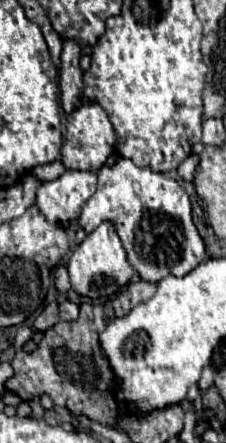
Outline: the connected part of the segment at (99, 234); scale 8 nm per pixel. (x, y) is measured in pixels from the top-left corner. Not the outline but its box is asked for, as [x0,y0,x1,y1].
[69,222,135,298]

